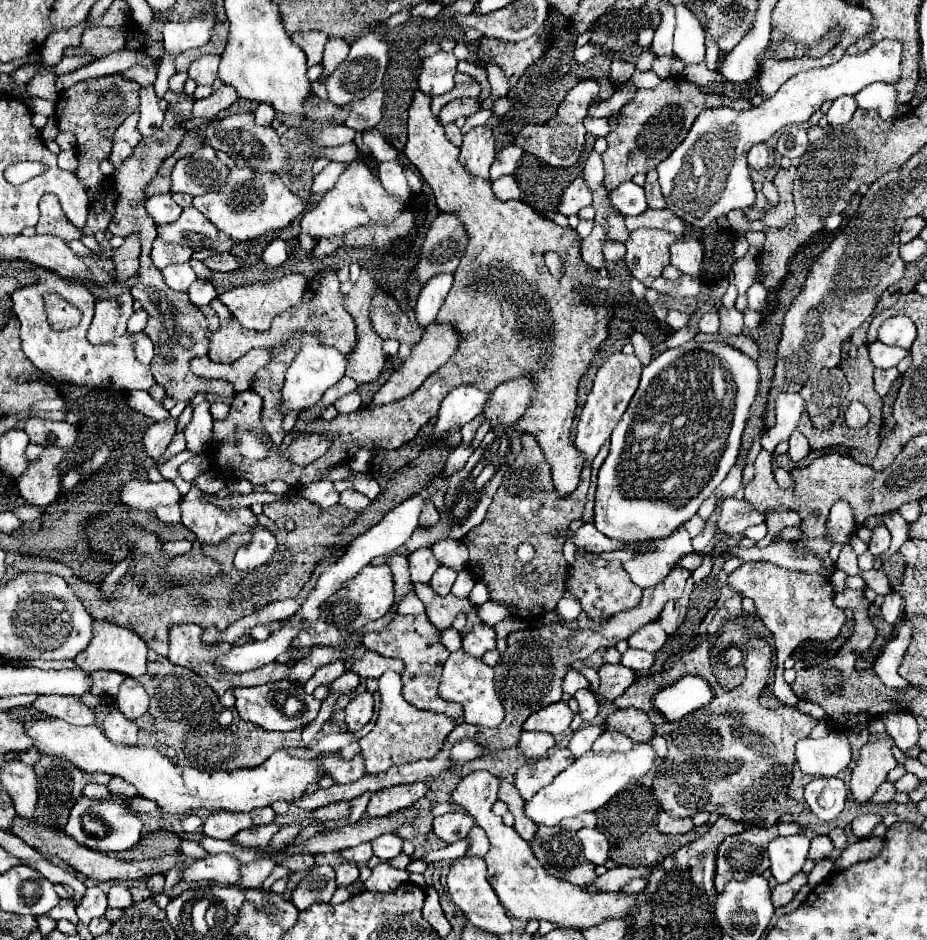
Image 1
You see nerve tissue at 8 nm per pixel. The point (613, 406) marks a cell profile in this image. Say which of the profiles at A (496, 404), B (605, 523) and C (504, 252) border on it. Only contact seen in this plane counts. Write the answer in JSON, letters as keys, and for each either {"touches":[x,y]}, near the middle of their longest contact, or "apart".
{"A":"apart","B":{"touches":[629,402]},"C":{"touches":[573,443]}}

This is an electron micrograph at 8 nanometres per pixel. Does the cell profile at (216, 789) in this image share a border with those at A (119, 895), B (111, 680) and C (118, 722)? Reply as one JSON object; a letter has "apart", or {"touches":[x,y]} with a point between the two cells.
{"A":"apart","B":"apart","C":{"touches":[112,740]}}

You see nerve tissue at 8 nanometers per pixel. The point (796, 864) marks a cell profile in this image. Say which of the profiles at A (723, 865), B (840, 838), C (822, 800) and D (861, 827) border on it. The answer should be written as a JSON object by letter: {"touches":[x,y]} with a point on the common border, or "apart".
{"A":{"touches":[767,851]},"B":"apart","C":"apart","D":"apart"}

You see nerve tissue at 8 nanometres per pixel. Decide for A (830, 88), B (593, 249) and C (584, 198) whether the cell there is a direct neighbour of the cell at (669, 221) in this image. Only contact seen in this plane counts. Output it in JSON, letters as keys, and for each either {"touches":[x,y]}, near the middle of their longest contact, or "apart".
{"A":{"touches":[677,215]},"B":"apart","C":"apart"}

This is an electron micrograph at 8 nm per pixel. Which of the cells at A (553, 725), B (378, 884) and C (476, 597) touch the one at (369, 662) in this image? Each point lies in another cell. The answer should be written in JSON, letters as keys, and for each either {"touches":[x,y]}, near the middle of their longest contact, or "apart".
{"A":"apart","B":"apart","C":"apart"}

